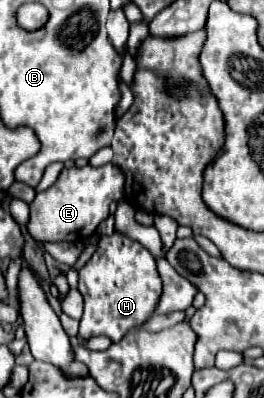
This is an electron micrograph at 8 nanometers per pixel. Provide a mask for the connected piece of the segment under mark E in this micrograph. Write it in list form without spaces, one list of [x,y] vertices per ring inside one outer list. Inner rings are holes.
[[[105,164],[99,168],[63,168],[57,182],[35,196],[31,202],[29,234],[41,242],[75,242],[95,234],[97,226],[109,216],[111,202],[123,198],[123,174],[115,164]]]

